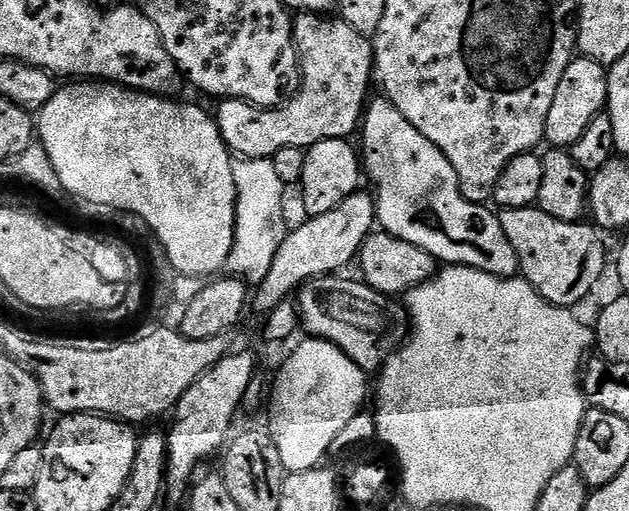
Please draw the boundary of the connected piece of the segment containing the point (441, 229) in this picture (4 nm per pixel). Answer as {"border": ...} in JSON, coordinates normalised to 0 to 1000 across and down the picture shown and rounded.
{"border":[[[615,192],[603,194],[583,205],[576,237],[576,329],[583,350],[591,350],[603,444],[677,489],[707,519],[819,542],[827,532],[824,497],[798,450],[793,421],[782,417],[781,405],[741,389],[709,301],[658,254]]]}

